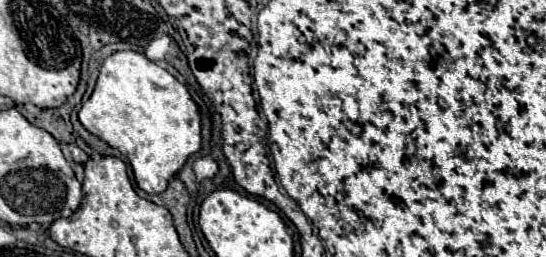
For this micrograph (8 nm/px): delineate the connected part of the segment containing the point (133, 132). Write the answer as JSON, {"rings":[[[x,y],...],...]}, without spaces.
{"rings":[[[117,51],[103,61],[95,91],[89,101],[83,103],[79,111],[79,121],[91,135],[97,135],[105,143],[127,155],[133,167],[135,181],[145,193],[163,193],[169,179],[175,177],[185,161],[201,149],[201,117],[197,105],[187,93],[187,87],[169,71],[161,69],[137,51]]]}

